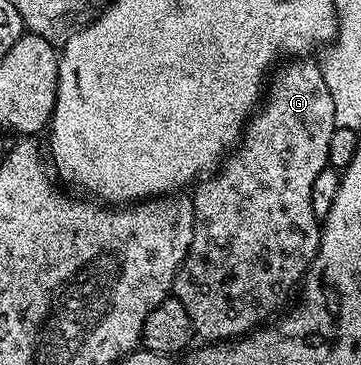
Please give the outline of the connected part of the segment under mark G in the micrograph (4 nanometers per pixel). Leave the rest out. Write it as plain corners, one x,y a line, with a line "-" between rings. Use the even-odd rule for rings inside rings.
300,56
285,61
271,75
266,97
248,119
238,145
221,161
215,173
197,181
191,191
192,232
188,255
172,281
172,294
186,308
193,333
204,338
203,341
234,340
271,319
291,296
292,289
303,283
320,247
321,223
310,205
310,191
314,189
318,172
329,169
330,136
334,136
337,125
334,99
330,97
330,88
326,88
321,63
310,59

